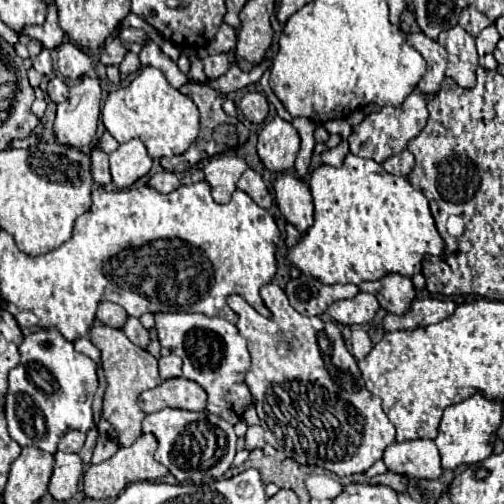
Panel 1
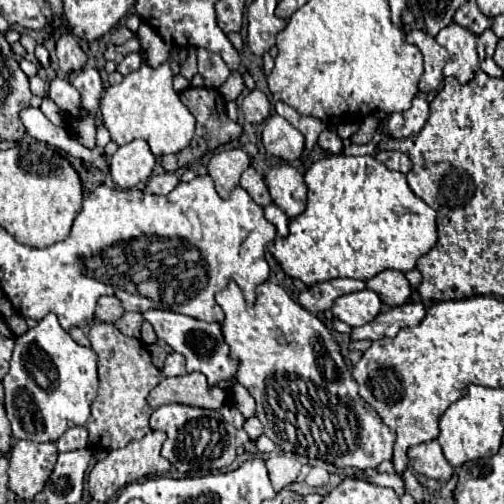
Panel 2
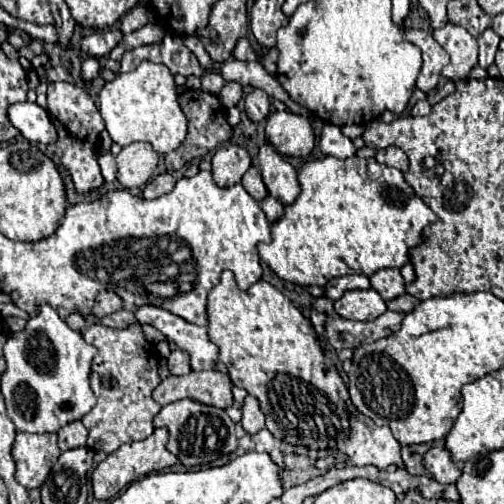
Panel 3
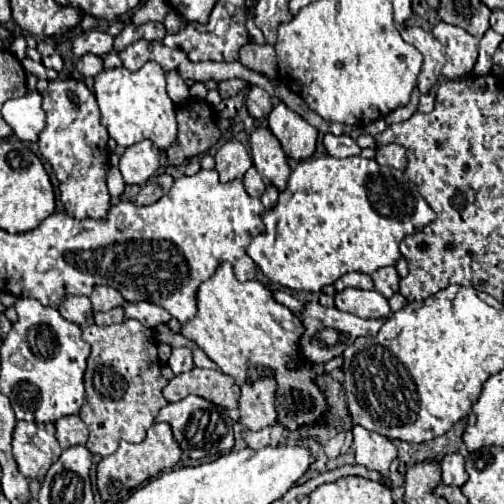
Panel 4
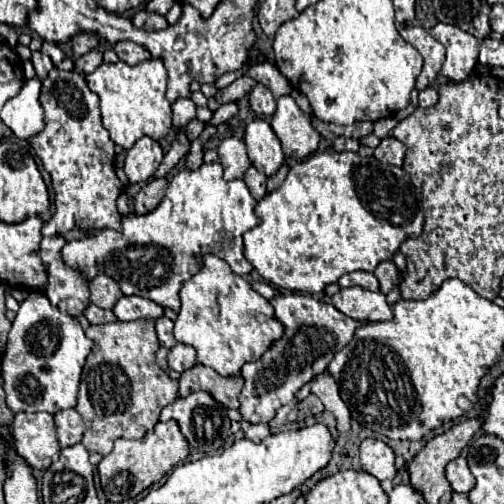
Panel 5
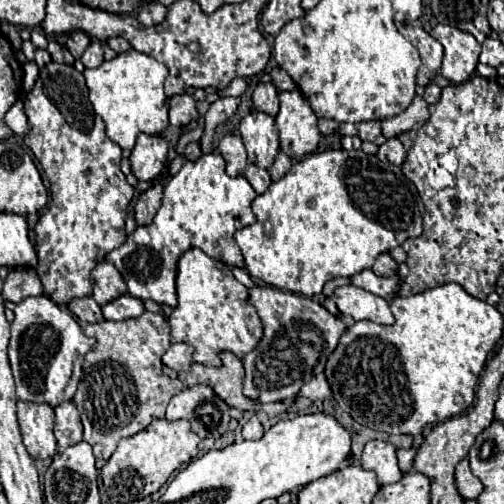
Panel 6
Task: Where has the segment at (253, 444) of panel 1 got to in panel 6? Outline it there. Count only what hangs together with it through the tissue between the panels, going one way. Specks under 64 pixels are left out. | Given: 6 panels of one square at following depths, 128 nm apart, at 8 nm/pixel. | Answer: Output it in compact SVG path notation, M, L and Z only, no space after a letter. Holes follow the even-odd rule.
M272 286L248 288L248 302L256 308L264 324L264 336L258 346L242 358L246 370L244 394L258 402L282 402L296 398L300 388L314 374L324 372L324 364L346 328L340 318L332 316L318 302Z

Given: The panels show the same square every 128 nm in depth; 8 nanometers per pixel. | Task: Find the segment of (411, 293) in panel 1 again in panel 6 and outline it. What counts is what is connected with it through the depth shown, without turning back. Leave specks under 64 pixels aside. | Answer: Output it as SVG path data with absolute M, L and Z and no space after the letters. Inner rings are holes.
M380 254L372 266L372 272L376 272L376 276L394 276L396 270L398 264L390 254Z

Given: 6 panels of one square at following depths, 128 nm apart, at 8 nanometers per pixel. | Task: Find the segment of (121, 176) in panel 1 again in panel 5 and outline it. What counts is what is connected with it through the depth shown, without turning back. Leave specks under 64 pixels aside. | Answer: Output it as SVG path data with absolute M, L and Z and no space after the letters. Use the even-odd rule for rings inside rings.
M144 136L126 152L124 172L132 184L148 182L156 174L162 158L164 158L164 152L160 144Z

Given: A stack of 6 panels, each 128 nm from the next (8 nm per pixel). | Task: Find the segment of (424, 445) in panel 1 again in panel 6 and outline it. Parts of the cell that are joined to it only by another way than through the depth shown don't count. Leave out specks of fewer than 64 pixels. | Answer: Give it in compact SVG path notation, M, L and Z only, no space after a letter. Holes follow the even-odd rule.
M466 458L456 466L456 486L464 500L474 500L484 490L484 484L472 474Z

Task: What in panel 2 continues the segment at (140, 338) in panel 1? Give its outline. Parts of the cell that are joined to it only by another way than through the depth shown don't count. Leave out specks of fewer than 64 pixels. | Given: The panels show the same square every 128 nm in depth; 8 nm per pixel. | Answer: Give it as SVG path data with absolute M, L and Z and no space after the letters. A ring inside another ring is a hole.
M124 312L120 320L114 322L114 326L126 334L126 336L140 336L140 324L142 324L142 314L140 312Z

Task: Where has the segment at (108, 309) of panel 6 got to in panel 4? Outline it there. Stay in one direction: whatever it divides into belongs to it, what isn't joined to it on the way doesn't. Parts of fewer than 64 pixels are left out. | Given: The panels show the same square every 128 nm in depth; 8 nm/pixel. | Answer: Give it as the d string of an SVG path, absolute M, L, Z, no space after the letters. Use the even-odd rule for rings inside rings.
M124 302L122 308L126 318L138 320L146 328L156 328L158 324L170 320L170 314L152 302Z

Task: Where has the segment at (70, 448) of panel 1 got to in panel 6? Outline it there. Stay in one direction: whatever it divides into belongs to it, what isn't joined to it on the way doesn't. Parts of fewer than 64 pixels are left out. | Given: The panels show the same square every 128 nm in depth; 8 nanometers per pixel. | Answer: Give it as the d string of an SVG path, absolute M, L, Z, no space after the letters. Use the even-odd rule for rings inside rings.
M72 400L58 404L54 410L54 436L58 440L58 452L62 452L64 448L78 444L82 440L82 422Z

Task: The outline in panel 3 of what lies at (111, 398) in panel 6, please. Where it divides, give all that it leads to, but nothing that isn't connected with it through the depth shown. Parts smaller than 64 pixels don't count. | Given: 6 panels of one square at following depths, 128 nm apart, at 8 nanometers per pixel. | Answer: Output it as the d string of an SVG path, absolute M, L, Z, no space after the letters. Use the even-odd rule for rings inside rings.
M138 322L130 324L124 330L92 324L82 330L82 336L88 344L98 348L98 354L92 360L92 374L90 374L90 386L98 402L82 418L82 424L90 432L88 448L110 454L124 442L148 438L154 432L152 420L162 408L152 398L154 388L160 384L156 346L146 340L142 326Z

